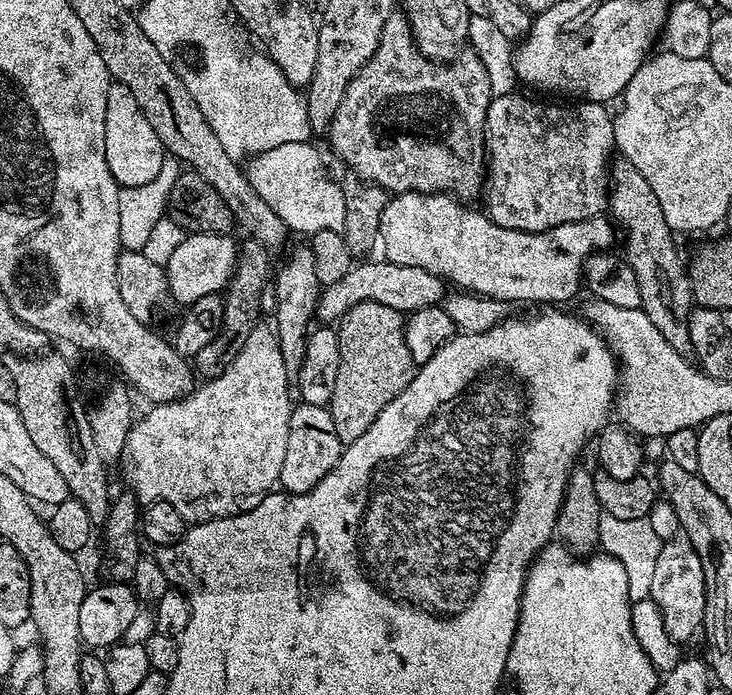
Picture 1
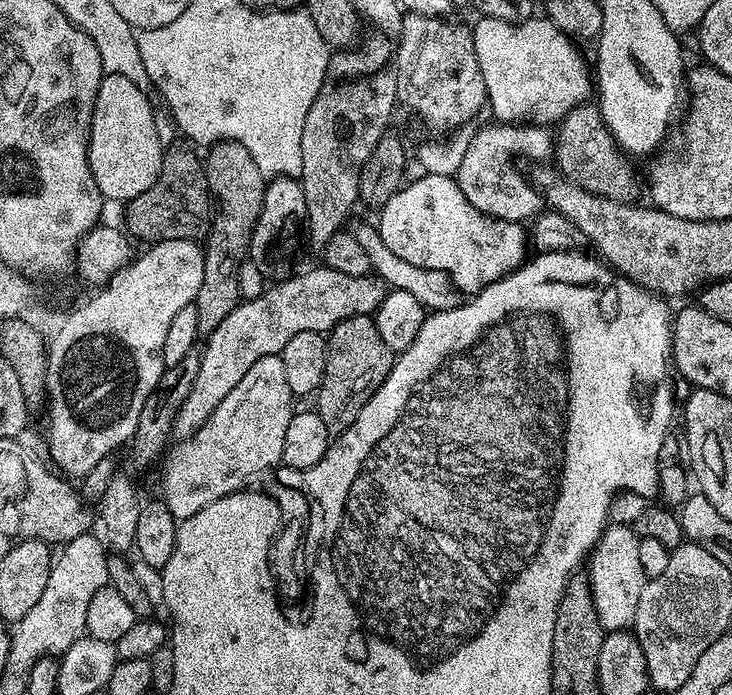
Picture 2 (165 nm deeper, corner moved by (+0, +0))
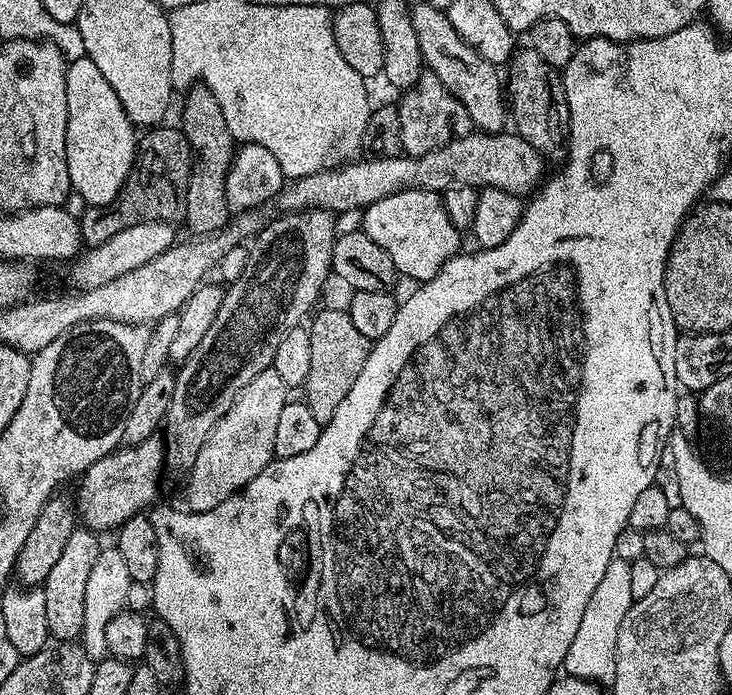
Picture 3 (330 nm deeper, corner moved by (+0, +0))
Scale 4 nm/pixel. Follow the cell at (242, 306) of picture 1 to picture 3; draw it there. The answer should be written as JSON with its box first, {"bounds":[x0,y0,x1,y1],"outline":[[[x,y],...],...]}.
{"bounds":[178,86,238,234],"outline":[[[196,86],[185,96],[188,97],[184,100],[184,113],[180,116],[178,127],[192,148],[192,177],[186,190],[184,220],[196,231],[193,233],[211,234],[225,227],[230,220],[226,206],[226,174],[236,154],[238,141],[230,134],[226,114],[209,88]]]}

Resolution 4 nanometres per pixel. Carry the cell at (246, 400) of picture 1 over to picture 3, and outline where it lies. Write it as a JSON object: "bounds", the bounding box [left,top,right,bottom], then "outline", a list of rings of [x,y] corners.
{"bounds":[187,367,290,511],"outline":[[[273,367],[262,370],[262,374],[258,374],[258,378],[254,378],[254,382],[250,382],[250,386],[246,386],[242,390],[242,394],[238,394],[234,406],[230,406],[230,410],[226,410],[226,414],[204,439],[202,450],[198,450],[198,458],[187,473],[187,507],[191,511],[214,510],[214,506],[218,506],[218,502],[226,502],[226,498],[230,498],[235,492],[244,488],[246,482],[250,482],[250,478],[258,478],[258,474],[262,474],[264,467],[276,456],[274,433],[278,426],[278,414],[282,414],[282,406],[287,404],[289,399],[290,389],[287,384],[282,382],[282,377]]]}

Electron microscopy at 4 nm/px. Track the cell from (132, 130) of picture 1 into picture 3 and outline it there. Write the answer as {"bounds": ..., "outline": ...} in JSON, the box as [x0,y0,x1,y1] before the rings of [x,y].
{"bounds":[66,57,138,207],"outline":[[[84,57],[82,59],[76,59],[68,64],[66,74],[66,102],[67,102],[67,128],[66,128],[66,162],[67,162],[67,174],[70,176],[71,186],[73,193],[79,196],[86,202],[85,205],[89,207],[104,207],[114,200],[118,193],[120,193],[121,186],[123,186],[126,177],[132,170],[132,164],[136,159],[136,153],[138,151],[138,140],[136,144],[137,131],[135,125],[133,125],[126,116],[125,110],[122,108],[122,102],[118,99],[118,94],[114,93],[114,90],[110,87],[110,82],[106,81],[106,78],[102,77],[102,72],[98,70],[94,62]]]}

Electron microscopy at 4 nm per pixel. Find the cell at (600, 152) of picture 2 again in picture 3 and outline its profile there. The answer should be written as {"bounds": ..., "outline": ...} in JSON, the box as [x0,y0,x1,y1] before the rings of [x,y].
{"bounds":[506,46,570,158],"outline":[[[531,46],[517,47],[506,68],[506,96],[510,101],[511,123],[516,123],[515,135],[530,142],[530,146],[534,146],[534,150],[538,150],[545,158],[551,158],[556,148],[565,147],[570,110],[564,93],[561,69],[551,68],[546,62],[542,62],[538,50]]]}

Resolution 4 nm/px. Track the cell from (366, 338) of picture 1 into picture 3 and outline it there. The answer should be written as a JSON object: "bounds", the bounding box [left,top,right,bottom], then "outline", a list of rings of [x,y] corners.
{"bounds":[302,307,372,426],"outline":[[[343,307],[323,308],[311,317],[307,325],[310,334],[310,374],[306,374],[302,385],[302,396],[310,406],[310,414],[314,414],[322,426],[334,418],[334,410],[342,406],[342,398],[346,398],[354,382],[358,382],[358,374],[362,374],[362,366],[366,366],[366,358],[372,349],[366,334],[360,333],[358,326],[354,326],[354,318],[350,318],[348,311]]]}

